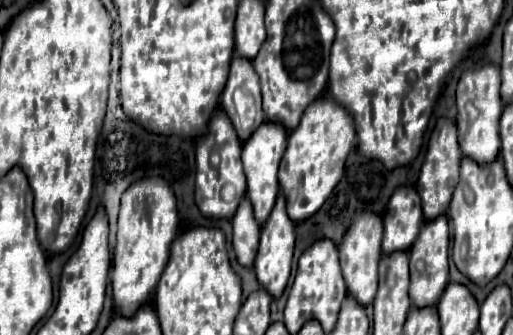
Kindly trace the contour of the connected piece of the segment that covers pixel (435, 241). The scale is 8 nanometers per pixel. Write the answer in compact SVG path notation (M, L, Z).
M439 216L433 222L425 222L413 248L409 250L411 258L411 284L409 284L409 298L415 308L427 308L435 306L449 284L449 228L447 218Z

